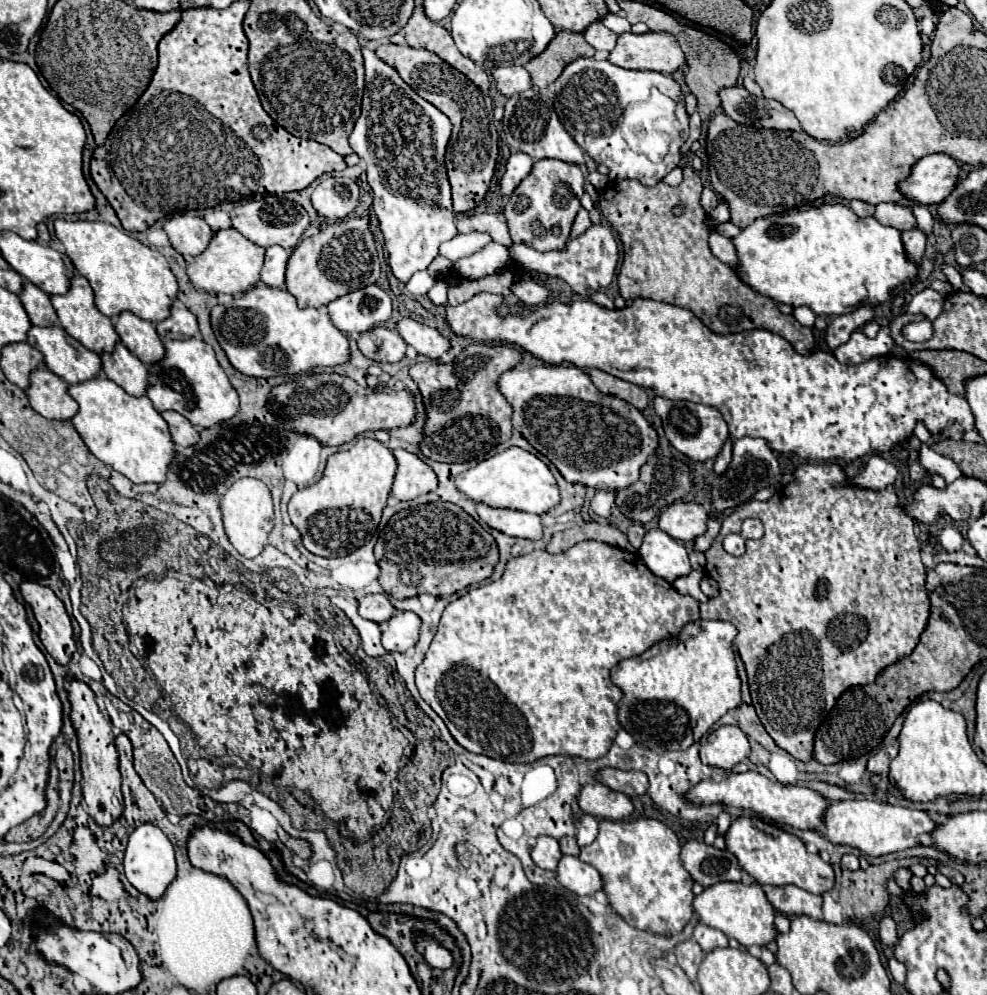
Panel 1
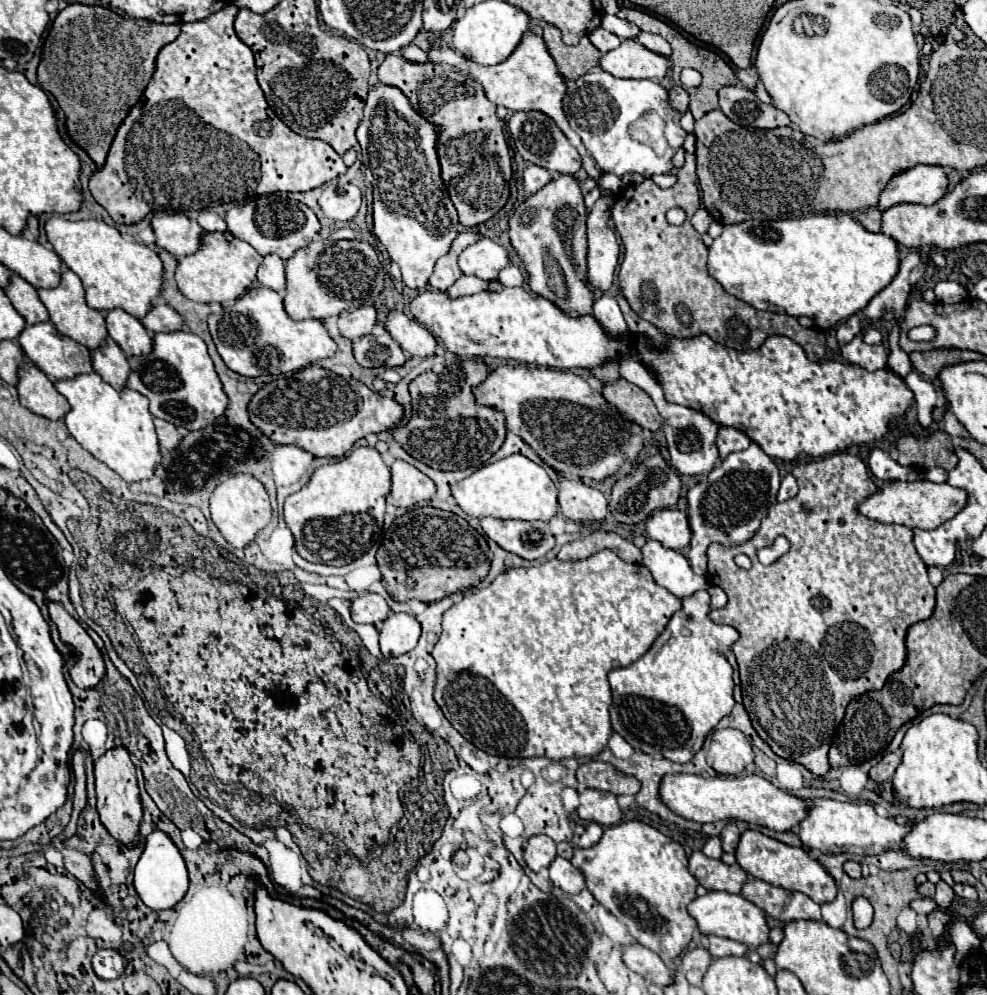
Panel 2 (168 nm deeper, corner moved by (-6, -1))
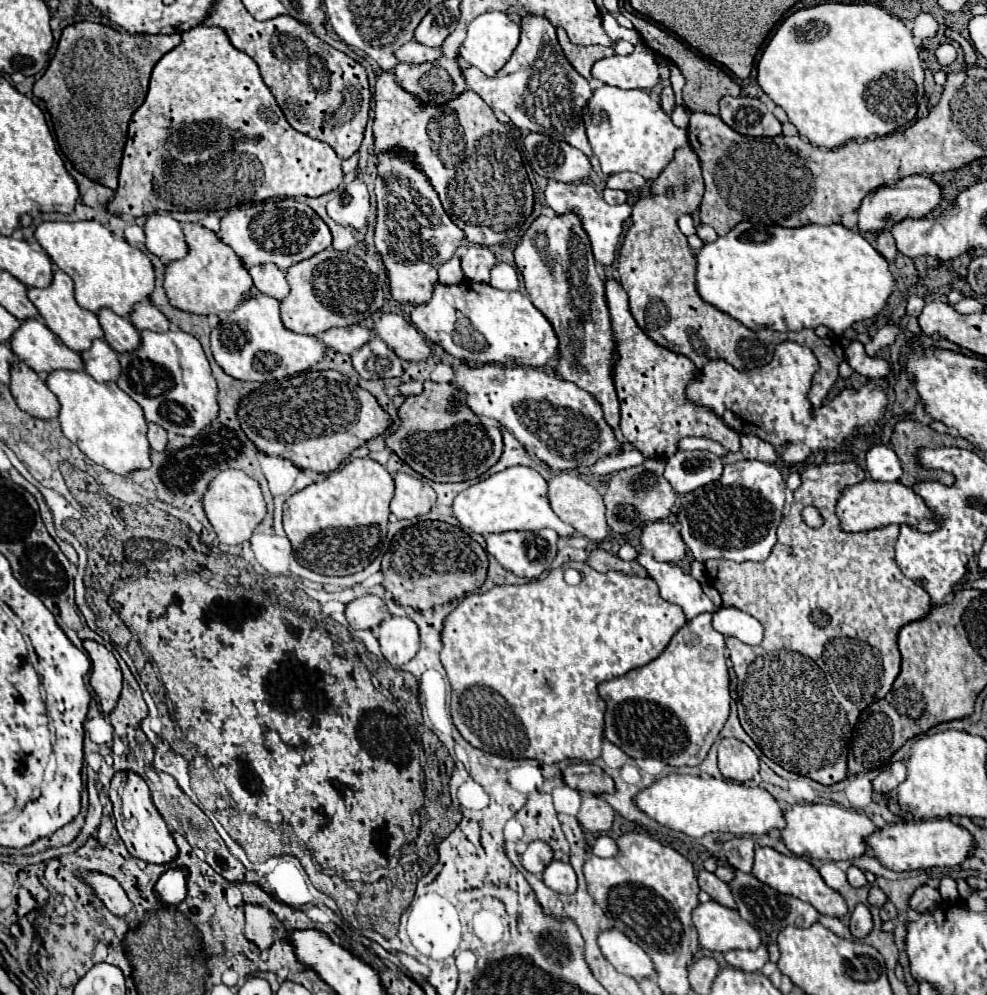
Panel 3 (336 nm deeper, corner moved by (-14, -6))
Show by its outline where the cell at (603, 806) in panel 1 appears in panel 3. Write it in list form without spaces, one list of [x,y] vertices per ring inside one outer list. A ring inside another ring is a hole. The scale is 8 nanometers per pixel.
[[[583,794],[581,796],[581,808],[577,812],[577,820],[583,828],[591,830],[591,832],[601,832],[601,830],[609,830],[613,824],[613,814],[609,804],[603,804],[603,800],[599,800],[599,796],[595,794]]]

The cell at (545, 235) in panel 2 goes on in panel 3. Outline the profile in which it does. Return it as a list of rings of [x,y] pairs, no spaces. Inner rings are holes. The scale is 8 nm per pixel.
[[[569,212],[567,216],[539,216],[531,228],[525,232],[523,240],[515,248],[515,264],[523,276],[527,296],[533,306],[549,320],[559,338],[559,362],[555,372],[559,378],[573,382],[575,386],[587,390],[603,408],[603,416],[613,430],[619,430],[619,400],[611,380],[611,364],[615,362],[615,344],[611,336],[611,322],[607,312],[607,302],[603,296],[603,280],[595,272],[595,260],[591,254],[591,244],[583,232],[579,218]]]

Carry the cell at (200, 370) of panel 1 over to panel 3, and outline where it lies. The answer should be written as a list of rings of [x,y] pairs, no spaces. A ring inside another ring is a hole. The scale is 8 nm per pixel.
[[[141,330],[139,334],[139,348],[119,354],[121,374],[117,386],[143,408],[147,422],[159,424],[179,436],[197,436],[219,412],[217,384],[211,376],[201,342],[181,330],[167,330],[163,334]]]

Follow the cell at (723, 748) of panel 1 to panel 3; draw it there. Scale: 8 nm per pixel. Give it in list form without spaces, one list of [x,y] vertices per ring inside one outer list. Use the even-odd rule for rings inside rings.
[[[725,738],[719,744],[719,770],[727,780],[747,782],[759,772],[759,760],[741,740]]]

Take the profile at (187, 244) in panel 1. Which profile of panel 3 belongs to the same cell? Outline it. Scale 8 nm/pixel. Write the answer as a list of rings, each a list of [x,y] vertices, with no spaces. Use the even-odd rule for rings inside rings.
[[[151,214],[143,226],[145,230],[145,246],[151,254],[159,256],[163,262],[171,262],[171,260],[179,260],[183,256],[187,256],[187,242],[183,240],[183,232],[179,228],[179,222],[173,220],[167,214]]]

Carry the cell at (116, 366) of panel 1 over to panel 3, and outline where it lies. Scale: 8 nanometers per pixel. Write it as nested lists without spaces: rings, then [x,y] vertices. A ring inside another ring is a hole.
[[[93,340],[91,348],[79,352],[79,354],[83,358],[85,372],[91,378],[95,378],[97,382],[117,380],[117,376],[119,376],[117,352],[113,352],[105,340]]]

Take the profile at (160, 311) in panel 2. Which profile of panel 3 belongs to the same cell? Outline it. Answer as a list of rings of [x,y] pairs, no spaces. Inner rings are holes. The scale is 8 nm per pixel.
[[[149,300],[135,304],[129,320],[137,330],[153,330],[153,332],[169,330],[169,320]]]

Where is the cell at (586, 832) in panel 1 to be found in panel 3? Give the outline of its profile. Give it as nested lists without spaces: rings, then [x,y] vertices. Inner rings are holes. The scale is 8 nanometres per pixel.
[[[601,836],[597,838],[597,842],[593,844],[593,854],[601,856],[601,858],[607,858],[607,856],[617,856],[619,854],[619,848],[617,848],[617,842],[609,836]]]

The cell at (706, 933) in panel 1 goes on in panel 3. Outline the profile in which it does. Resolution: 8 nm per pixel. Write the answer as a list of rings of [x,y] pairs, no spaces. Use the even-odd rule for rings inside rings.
[[[761,944],[753,952],[749,952],[749,950],[731,950],[731,952],[725,954],[725,960],[733,968],[739,968],[743,972],[755,972],[755,970],[761,970],[765,966],[765,962],[769,960],[769,954],[767,954],[767,948]]]

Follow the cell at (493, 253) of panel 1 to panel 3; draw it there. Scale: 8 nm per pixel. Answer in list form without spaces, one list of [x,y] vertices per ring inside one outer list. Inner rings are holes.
[[[469,246],[461,258],[461,270],[465,278],[475,282],[489,282],[489,270],[495,266],[495,256],[485,246]]]

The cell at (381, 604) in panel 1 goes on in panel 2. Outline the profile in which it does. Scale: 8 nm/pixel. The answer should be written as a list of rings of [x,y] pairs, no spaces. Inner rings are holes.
[[[363,595],[353,599],[351,605],[351,615],[355,623],[371,623],[371,625],[379,625],[389,617],[391,609],[385,603],[385,599],[381,595]]]

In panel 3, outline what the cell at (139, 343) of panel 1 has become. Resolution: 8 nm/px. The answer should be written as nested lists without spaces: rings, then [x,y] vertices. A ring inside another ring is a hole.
[[[101,308],[97,312],[99,324],[103,328],[103,338],[105,342],[115,350],[115,352],[131,352],[139,346],[139,332],[137,328],[131,324],[129,318],[121,318],[115,312],[111,312],[109,308]]]

